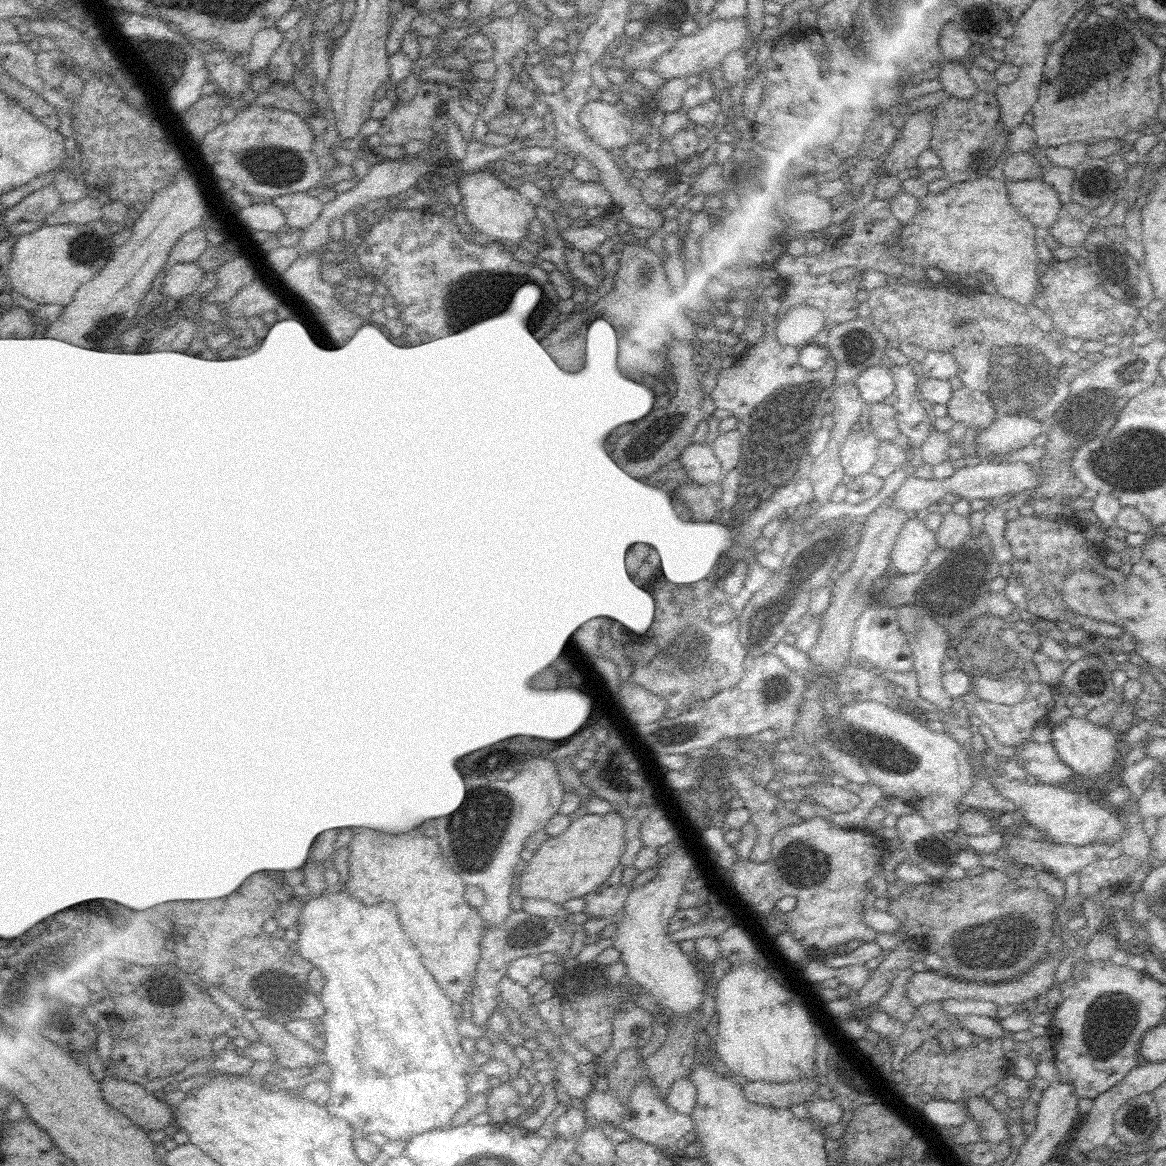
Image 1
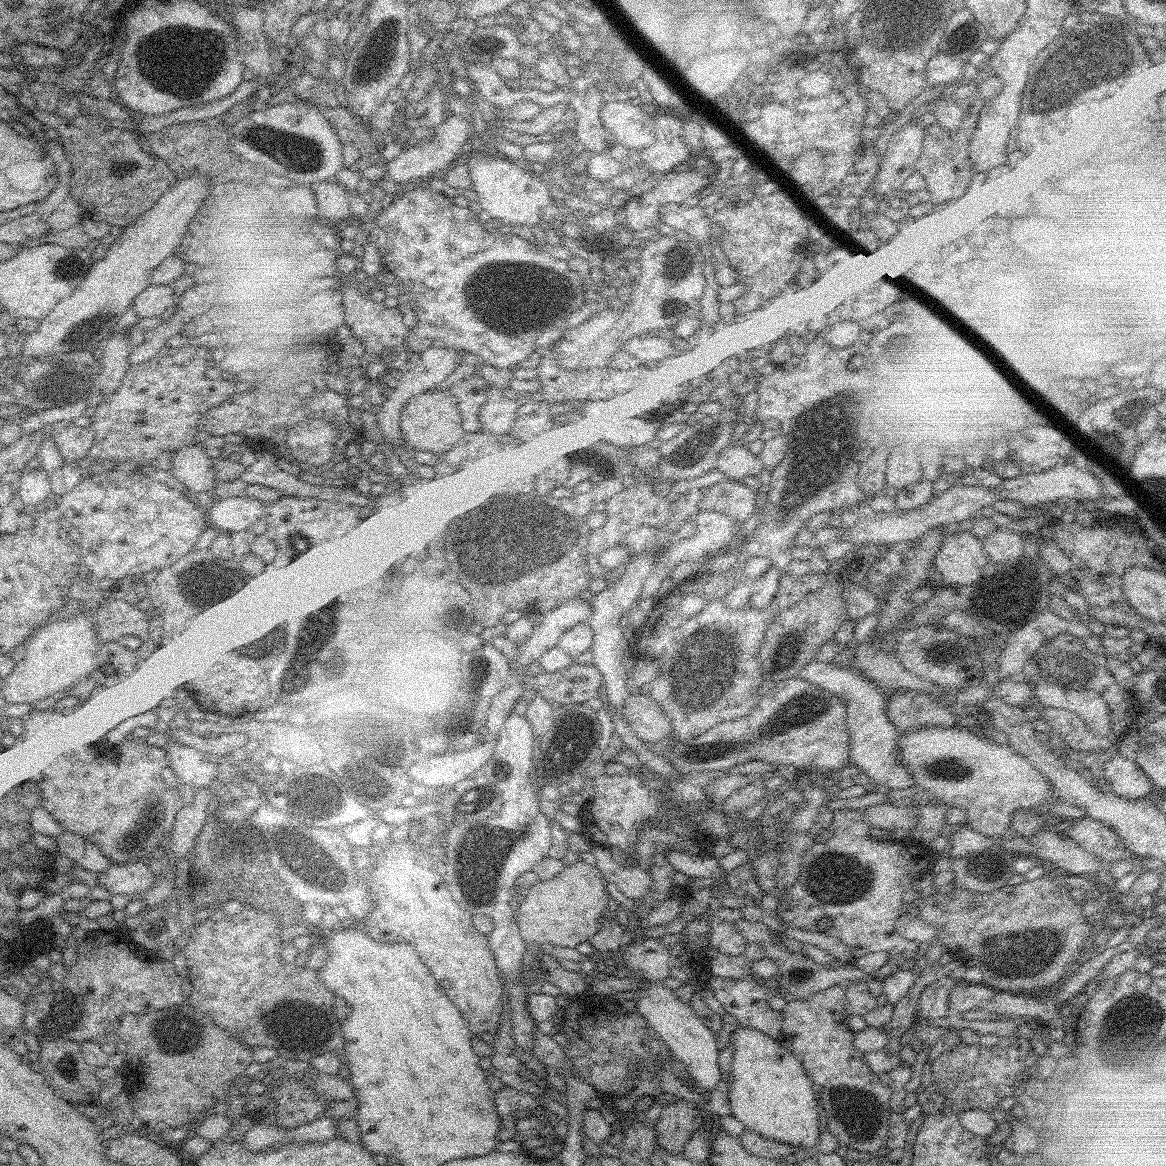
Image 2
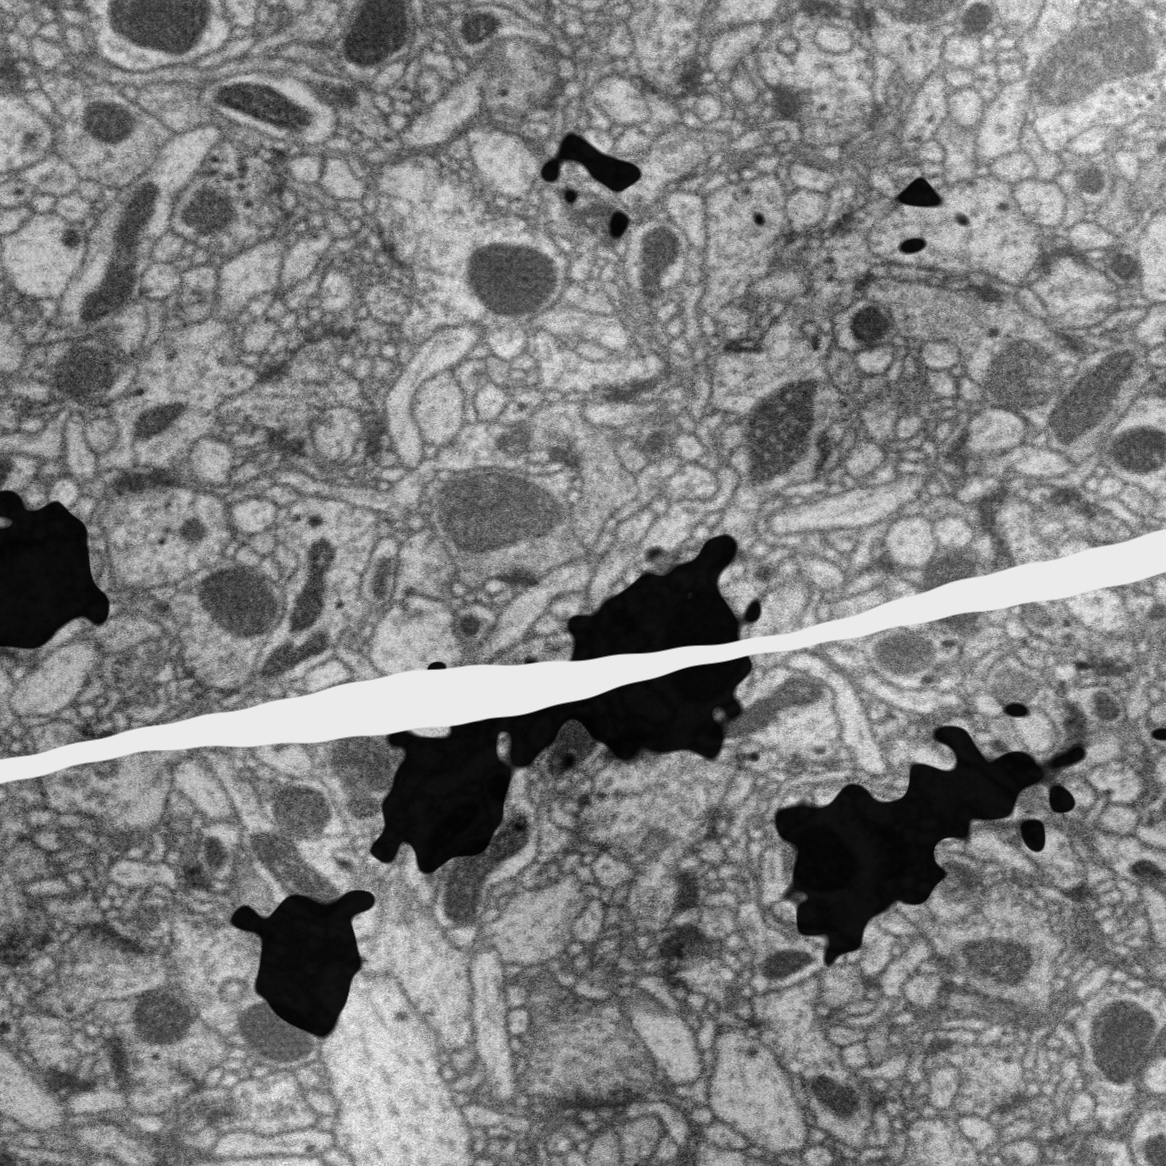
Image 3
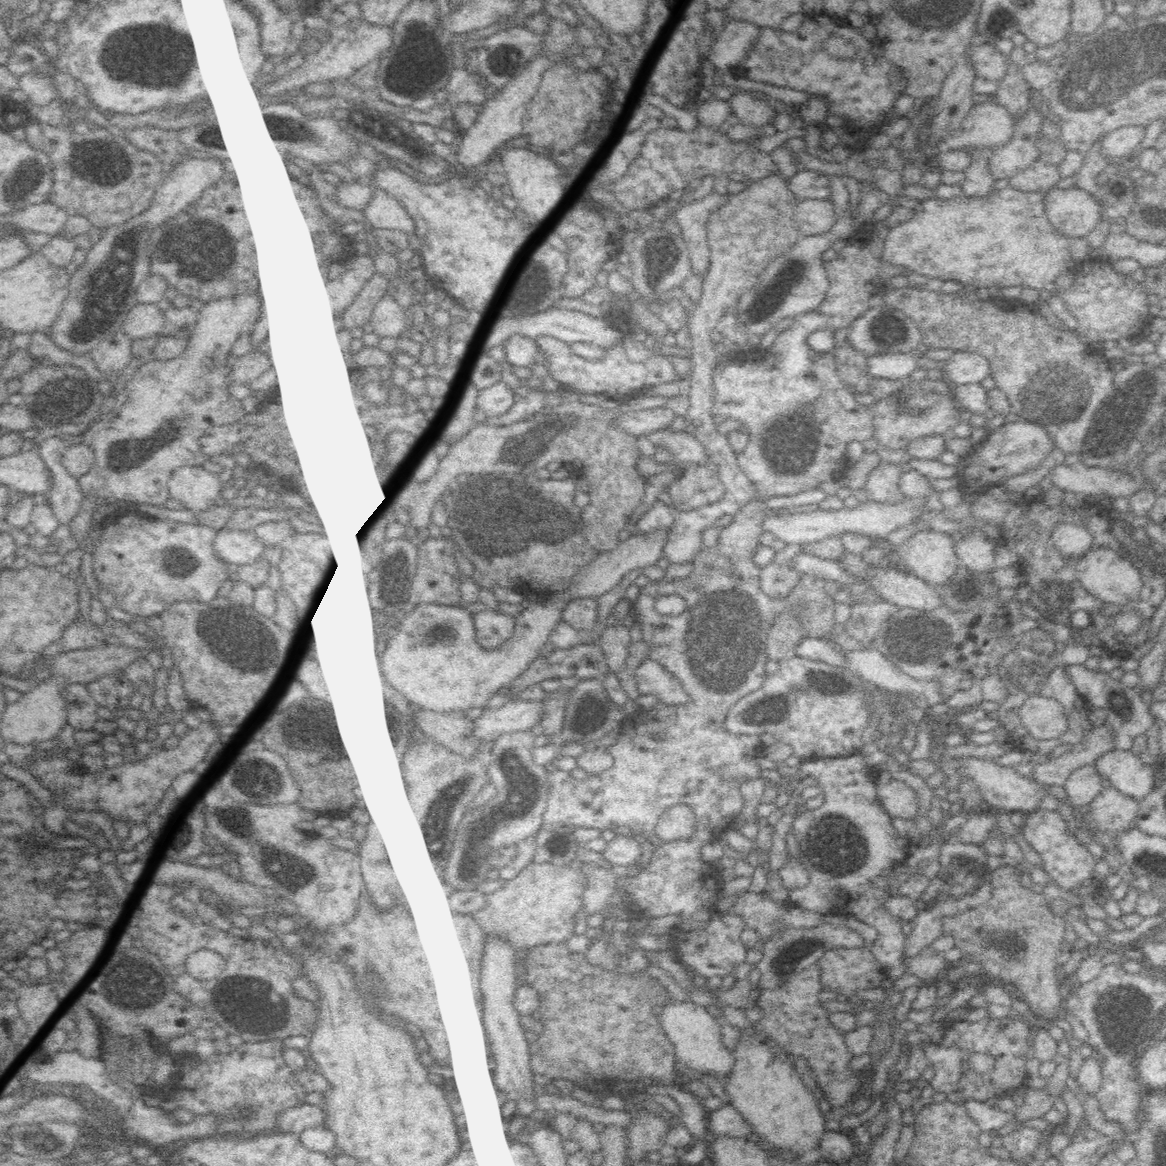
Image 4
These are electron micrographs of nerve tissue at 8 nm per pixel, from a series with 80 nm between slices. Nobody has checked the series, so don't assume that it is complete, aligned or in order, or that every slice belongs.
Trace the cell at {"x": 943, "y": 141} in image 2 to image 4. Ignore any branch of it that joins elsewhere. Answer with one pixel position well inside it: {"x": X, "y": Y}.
{"x": 979, "y": 184}

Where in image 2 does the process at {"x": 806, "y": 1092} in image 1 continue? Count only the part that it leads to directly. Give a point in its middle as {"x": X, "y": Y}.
{"x": 757, "y": 1146}

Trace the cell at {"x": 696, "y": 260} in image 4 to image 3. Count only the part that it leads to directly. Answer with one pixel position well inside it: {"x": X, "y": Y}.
{"x": 688, "y": 211}

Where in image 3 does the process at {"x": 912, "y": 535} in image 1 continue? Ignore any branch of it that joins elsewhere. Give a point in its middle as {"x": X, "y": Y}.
{"x": 911, "y": 543}

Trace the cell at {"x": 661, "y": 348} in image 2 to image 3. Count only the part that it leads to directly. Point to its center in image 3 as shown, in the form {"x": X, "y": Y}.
{"x": 562, "y": 322}

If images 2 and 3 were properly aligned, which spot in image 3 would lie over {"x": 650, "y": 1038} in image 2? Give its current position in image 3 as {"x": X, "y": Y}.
{"x": 619, "y": 1033}

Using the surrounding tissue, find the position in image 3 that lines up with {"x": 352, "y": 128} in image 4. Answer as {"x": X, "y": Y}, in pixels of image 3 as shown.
{"x": 316, "y": 101}

